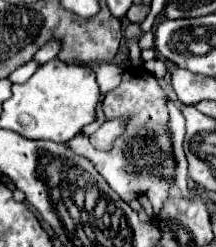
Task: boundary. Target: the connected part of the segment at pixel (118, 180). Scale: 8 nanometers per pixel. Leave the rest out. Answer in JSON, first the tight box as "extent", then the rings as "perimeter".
{"extent":[67,68,177,210],"perimeter":[[[129,68],[123,72],[121,84],[107,92],[103,98],[103,112],[107,120],[125,118],[125,132],[113,142],[109,152],[95,150],[89,144],[89,136],[77,134],[67,144],[75,154],[93,162],[97,172],[107,180],[107,184],[121,196],[121,200],[131,202],[139,196],[147,196],[153,204],[153,210],[161,210],[163,202],[169,198],[169,190],[173,184],[173,170],[177,160],[173,156],[173,142],[169,136],[169,112],[165,106],[167,94],[161,84],[151,76],[145,68]]]}

